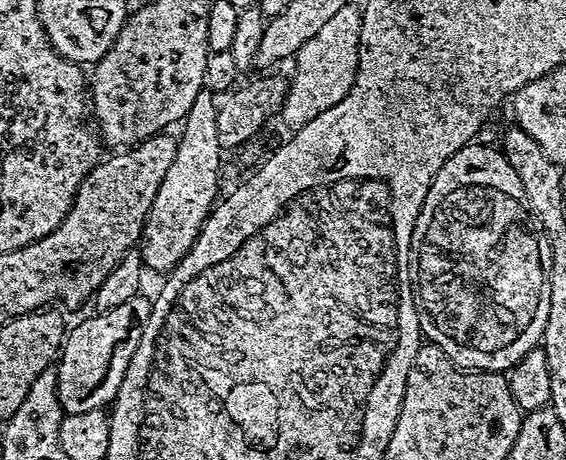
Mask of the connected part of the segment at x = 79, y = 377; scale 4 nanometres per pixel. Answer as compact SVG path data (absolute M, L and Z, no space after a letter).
M139 291L117 307L95 313L66 332L55 367L57 394L66 414L102 409L116 400L151 309L152 298Z

